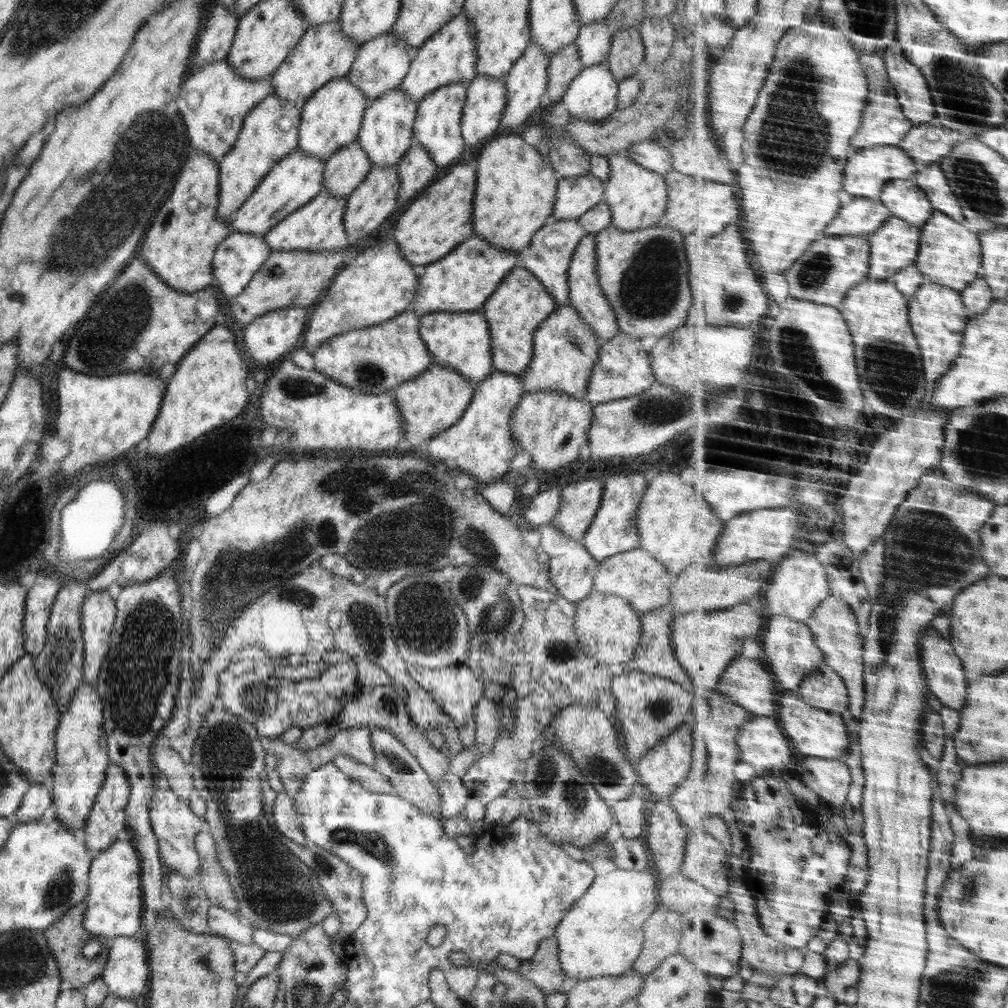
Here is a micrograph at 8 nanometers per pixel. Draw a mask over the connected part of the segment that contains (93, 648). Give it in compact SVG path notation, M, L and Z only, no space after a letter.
M107 590L89 593L82 604L82 641L84 641L83 681L95 686L100 677L100 667L114 629L115 600Z

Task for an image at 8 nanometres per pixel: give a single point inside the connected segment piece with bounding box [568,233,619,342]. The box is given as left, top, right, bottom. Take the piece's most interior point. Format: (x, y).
(585, 295)

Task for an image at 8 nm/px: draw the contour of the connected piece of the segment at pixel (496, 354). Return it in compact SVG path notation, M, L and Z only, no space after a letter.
M521 266L504 276L481 309L489 324L493 370L516 375L525 371L533 357L534 331L558 308L555 300L542 283Z

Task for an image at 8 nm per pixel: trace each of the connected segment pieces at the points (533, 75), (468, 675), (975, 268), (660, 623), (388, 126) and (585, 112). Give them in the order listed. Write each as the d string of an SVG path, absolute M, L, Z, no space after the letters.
M530 42L529 47L522 53L522 56L512 65L509 73L504 78L507 103L501 116L501 127L495 136L498 136L500 132L520 131L525 127L526 120L530 118L536 108L545 105L549 58L550 56L545 54L541 46Z
M411 665L410 677L430 695L440 708L448 715L457 726L458 734L464 747L473 747L475 744L475 718L474 707L483 697L485 682L481 668L472 670L464 665L444 668L428 668L420 665Z
M938 210L922 229L920 258L916 266L926 275L927 283L942 284L964 291L982 275L983 241L980 233L971 232L967 225Z
M665 605L660 609L652 610L648 613L640 613L640 623L642 623L642 640L636 650L636 656L627 663L618 666L619 672L623 670L640 671L650 675L666 678L676 684L679 684L684 690L690 691L693 686L690 683L690 677L682 668L677 658L674 656L672 647L672 622L676 613L672 611L671 605Z
M399 86L366 103L357 140L358 145L370 157L372 167L394 167L404 157L412 144L412 128L418 105L418 101L409 98Z
M605 59L583 68L568 85L561 101L574 119L604 120L617 109L618 83Z

